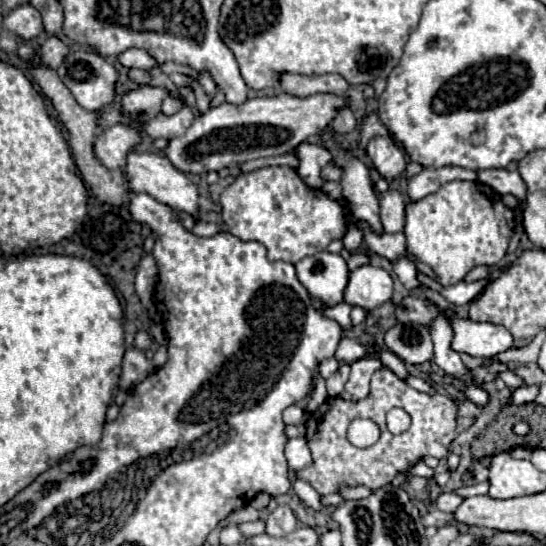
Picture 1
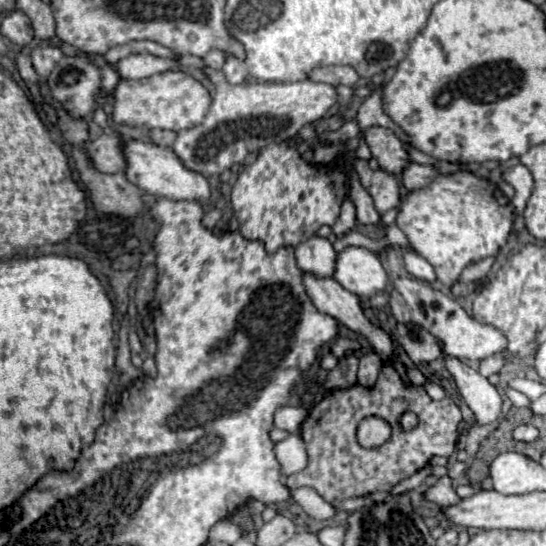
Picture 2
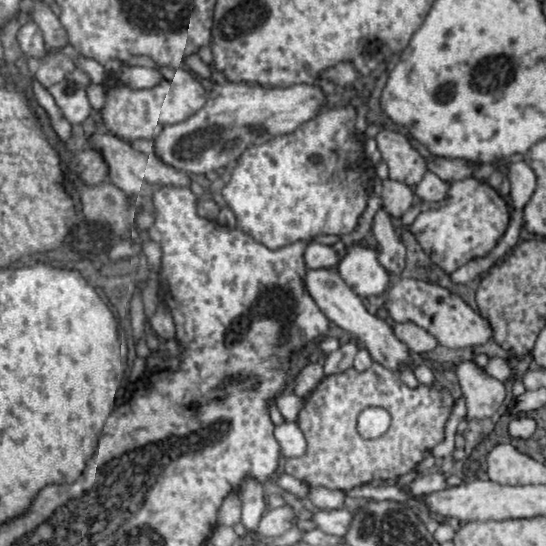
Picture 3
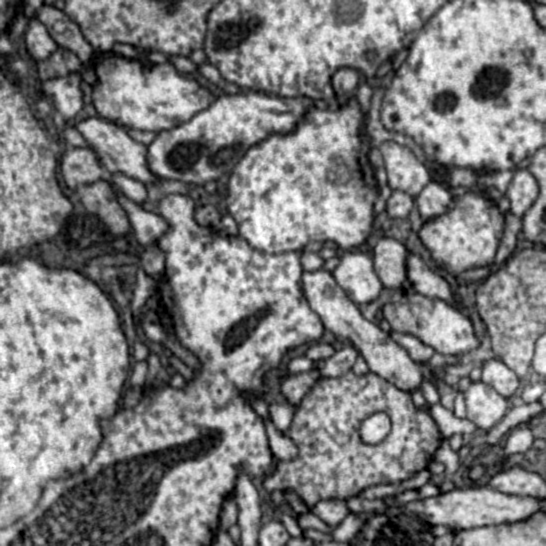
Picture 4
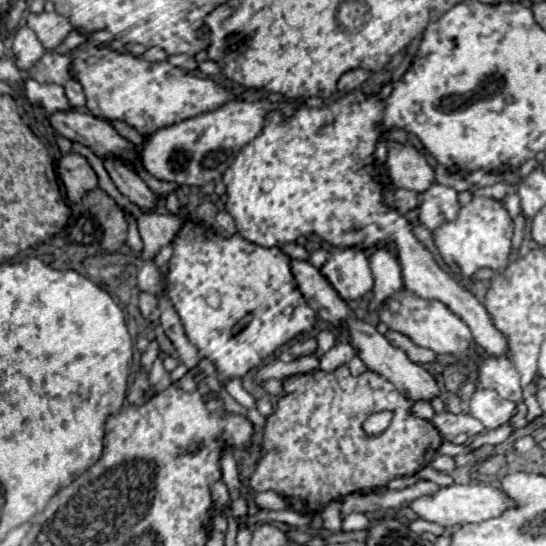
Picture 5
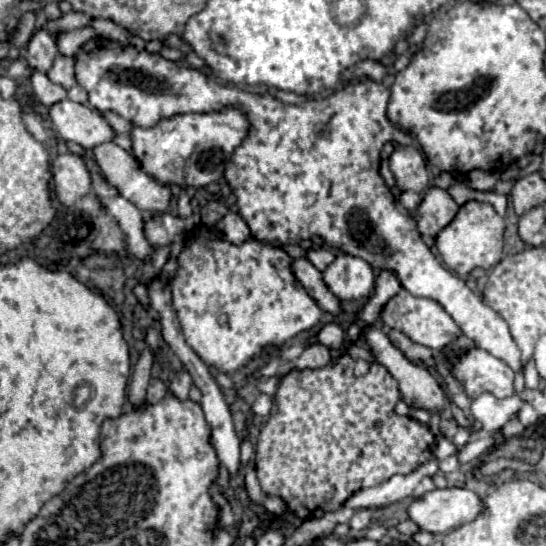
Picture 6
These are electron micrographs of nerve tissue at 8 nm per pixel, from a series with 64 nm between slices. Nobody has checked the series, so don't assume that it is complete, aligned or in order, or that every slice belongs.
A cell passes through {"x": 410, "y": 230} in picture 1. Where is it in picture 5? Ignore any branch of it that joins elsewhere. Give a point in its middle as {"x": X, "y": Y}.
{"x": 483, "y": 236}

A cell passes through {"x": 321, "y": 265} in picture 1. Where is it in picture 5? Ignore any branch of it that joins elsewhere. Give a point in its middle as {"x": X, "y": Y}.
{"x": 293, "y": 250}

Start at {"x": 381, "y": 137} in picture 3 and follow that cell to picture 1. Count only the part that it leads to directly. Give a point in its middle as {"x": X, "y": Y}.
{"x": 385, "y": 154}

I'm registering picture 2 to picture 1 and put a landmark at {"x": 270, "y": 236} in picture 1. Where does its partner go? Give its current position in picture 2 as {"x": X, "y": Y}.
{"x": 270, "y": 227}

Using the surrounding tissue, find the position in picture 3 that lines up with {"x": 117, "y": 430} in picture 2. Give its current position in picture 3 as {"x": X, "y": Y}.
{"x": 127, "y": 418}

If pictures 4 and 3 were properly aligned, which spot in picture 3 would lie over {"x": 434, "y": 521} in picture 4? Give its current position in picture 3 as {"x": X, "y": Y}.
{"x": 436, "y": 512}

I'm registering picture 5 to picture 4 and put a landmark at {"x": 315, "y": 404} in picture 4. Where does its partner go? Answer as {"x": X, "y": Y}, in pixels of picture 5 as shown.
{"x": 310, "y": 403}

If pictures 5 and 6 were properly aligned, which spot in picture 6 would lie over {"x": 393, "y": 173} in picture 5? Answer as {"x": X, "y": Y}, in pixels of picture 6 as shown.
{"x": 393, "y": 176}

